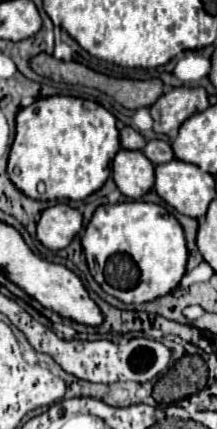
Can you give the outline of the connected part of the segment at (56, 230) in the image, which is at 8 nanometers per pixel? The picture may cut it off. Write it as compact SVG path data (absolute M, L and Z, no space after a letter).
M58 203L42 213L38 221L38 239L44 247L58 251L68 247L80 229L82 213L66 203Z

